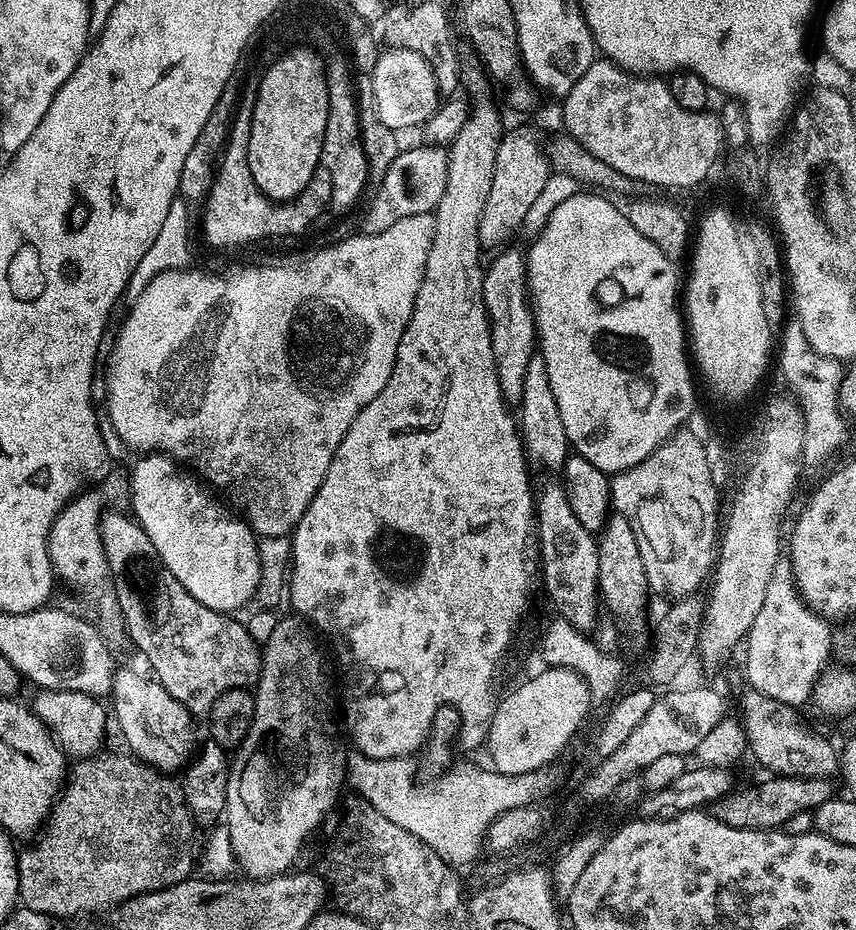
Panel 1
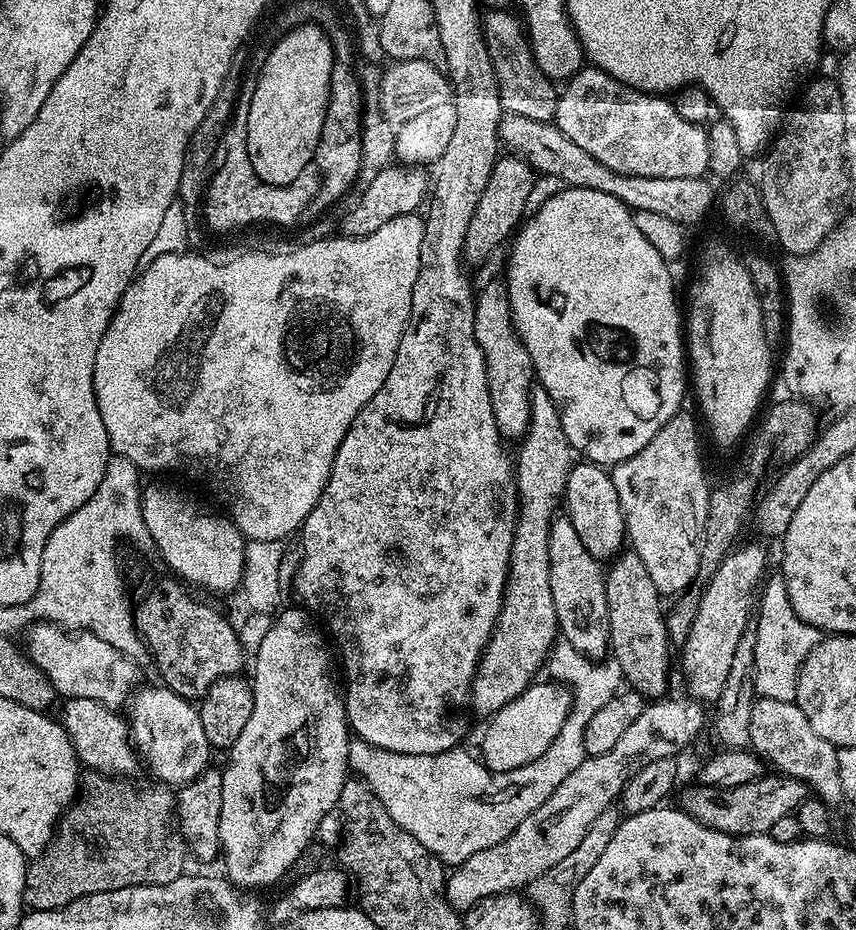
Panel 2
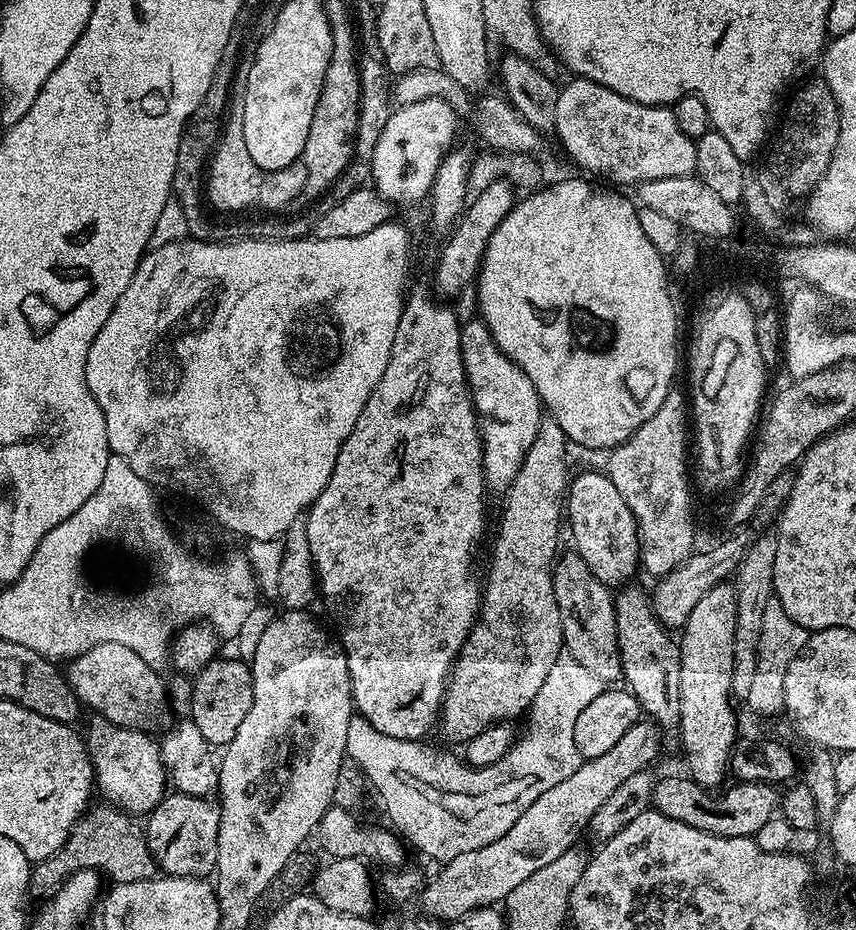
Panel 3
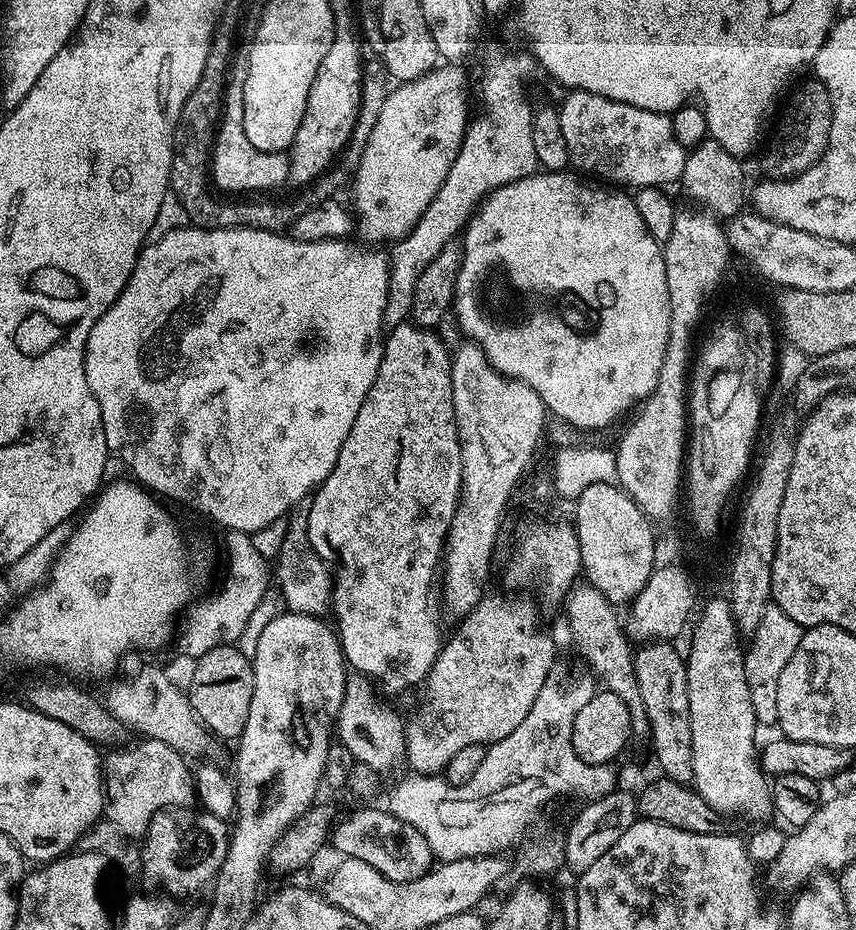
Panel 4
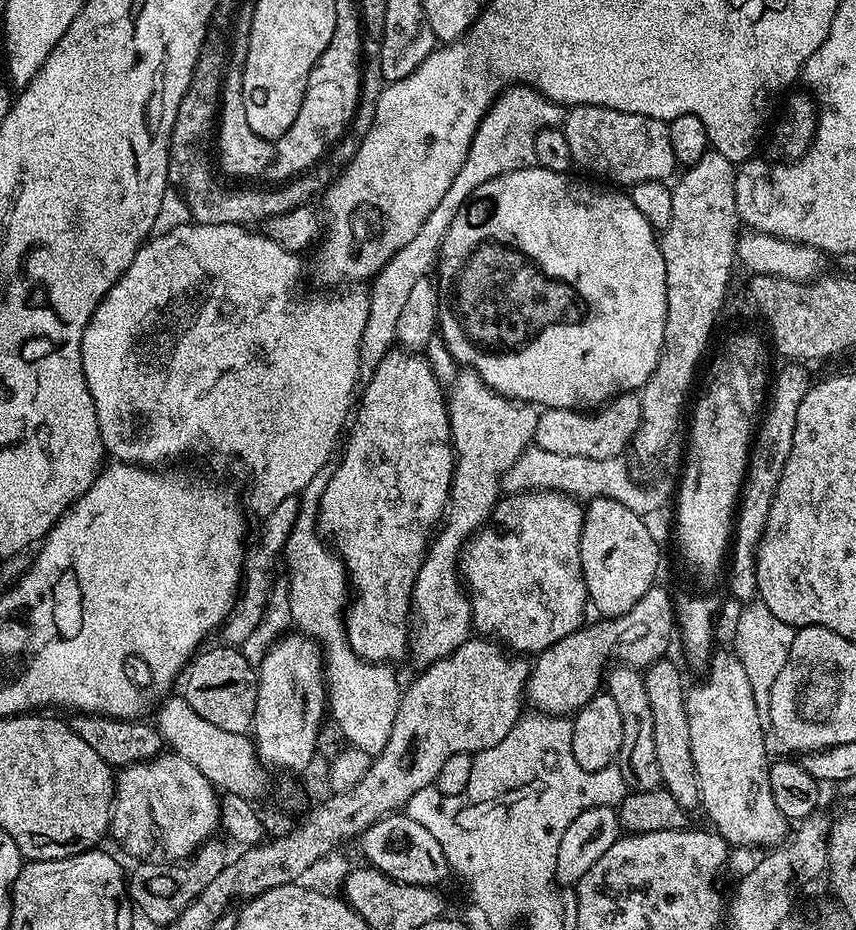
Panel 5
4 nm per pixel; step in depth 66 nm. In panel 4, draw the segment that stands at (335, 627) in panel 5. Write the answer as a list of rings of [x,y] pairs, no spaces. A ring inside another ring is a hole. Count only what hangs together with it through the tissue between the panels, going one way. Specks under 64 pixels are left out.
[[[307,507],[293,508],[286,521],[288,529],[285,541],[282,542],[281,549],[274,559],[277,580],[275,583],[285,596],[285,606],[289,613],[323,617],[329,611],[332,602],[332,574],[328,565],[322,562],[322,558],[318,558],[318,554],[308,541]],[[360,673],[349,675],[334,730],[337,741],[348,748],[355,763],[364,764],[376,774],[382,774],[399,760],[401,763],[405,759],[407,748],[401,720],[380,704],[377,697],[379,695],[369,677],[361,676]]]

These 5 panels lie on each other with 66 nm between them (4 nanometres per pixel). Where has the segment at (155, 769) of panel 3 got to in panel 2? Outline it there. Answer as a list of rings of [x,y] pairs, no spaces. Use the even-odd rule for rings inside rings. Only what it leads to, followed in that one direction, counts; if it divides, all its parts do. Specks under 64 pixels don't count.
[[[94,698],[65,699],[63,703],[64,709],[58,713],[58,719],[64,725],[81,765],[106,776],[135,777],[136,767],[141,767],[142,760],[126,731],[125,717],[119,711],[94,702]]]

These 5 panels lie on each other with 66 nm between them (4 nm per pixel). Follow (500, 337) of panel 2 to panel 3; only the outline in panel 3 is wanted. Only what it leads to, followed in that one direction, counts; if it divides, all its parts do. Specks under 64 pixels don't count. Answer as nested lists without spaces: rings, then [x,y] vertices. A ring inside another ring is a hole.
[[[465,319],[460,325],[460,349],[464,373],[472,393],[472,404],[480,421],[480,440],[484,443],[484,482],[500,494],[514,482],[526,450],[530,450],[542,419],[542,405],[534,382],[494,342],[483,320]]]

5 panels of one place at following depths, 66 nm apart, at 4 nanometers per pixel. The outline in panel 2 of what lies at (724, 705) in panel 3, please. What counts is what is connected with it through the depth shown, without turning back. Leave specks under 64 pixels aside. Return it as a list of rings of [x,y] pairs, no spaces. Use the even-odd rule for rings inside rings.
[[[744,544],[733,547],[718,566],[714,575],[706,580],[702,602],[699,603],[698,614],[694,624],[690,626],[690,634],[683,642],[684,676],[688,679],[691,699],[697,702],[715,702],[720,699],[726,686],[726,678],[730,678],[730,666],[734,663],[734,650],[738,650],[738,642],[742,634],[750,627],[754,616],[754,605],[758,600],[758,589],[765,579],[764,567],[768,564],[768,556],[760,544]]]

